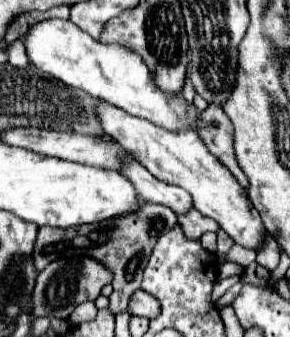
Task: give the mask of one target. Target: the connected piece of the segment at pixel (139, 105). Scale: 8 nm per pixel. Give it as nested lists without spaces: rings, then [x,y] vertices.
[[[46,19],[46,21],[32,23],[28,27],[26,37],[22,37],[22,41],[26,47],[26,55],[30,59],[30,65],[38,67],[48,75],[54,75],[62,83],[82,89],[96,99],[108,101],[128,111],[130,115],[144,117],[164,129],[170,129],[170,131],[180,131],[186,127],[196,129],[196,119],[198,119],[196,107],[188,105],[182,99],[182,95],[176,95],[176,97],[164,95],[156,87],[146,63],[140,59],[140,55],[132,53],[130,49],[120,47],[116,43],[104,45],[92,39],[90,35],[86,35],[72,21],[62,21],[62,19]]]

